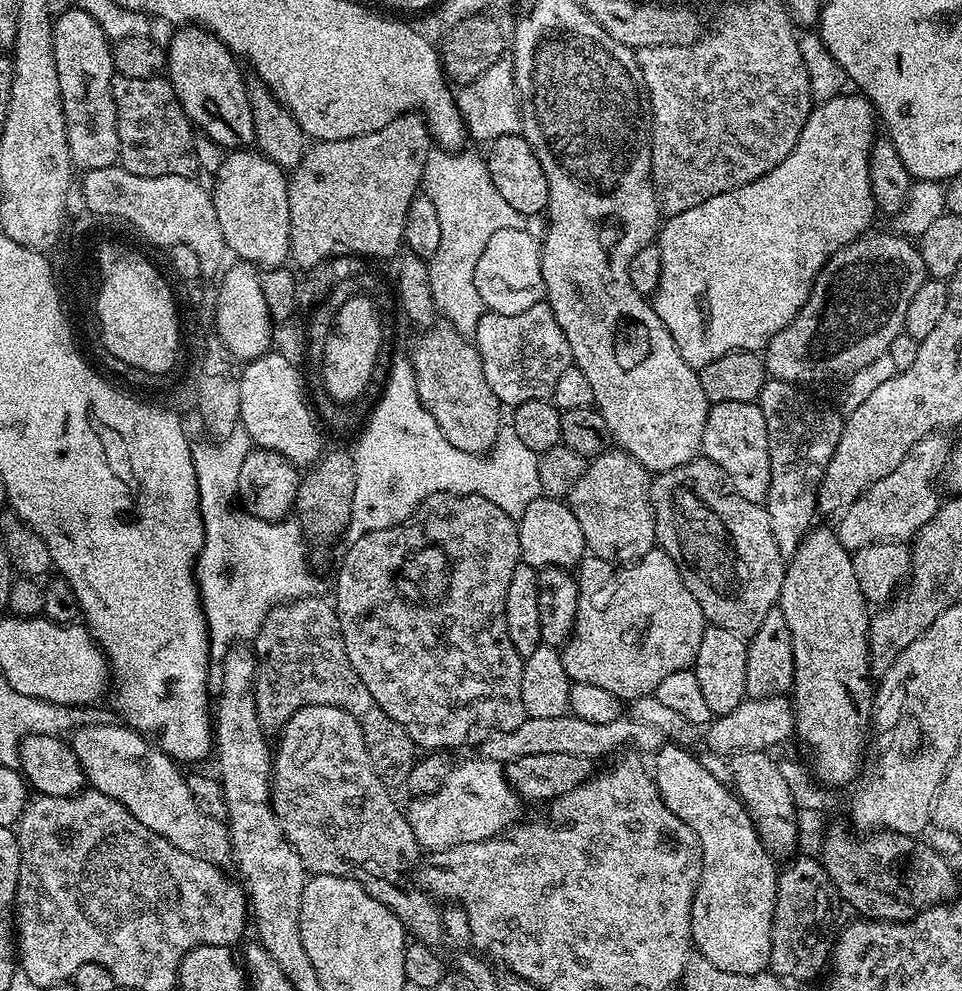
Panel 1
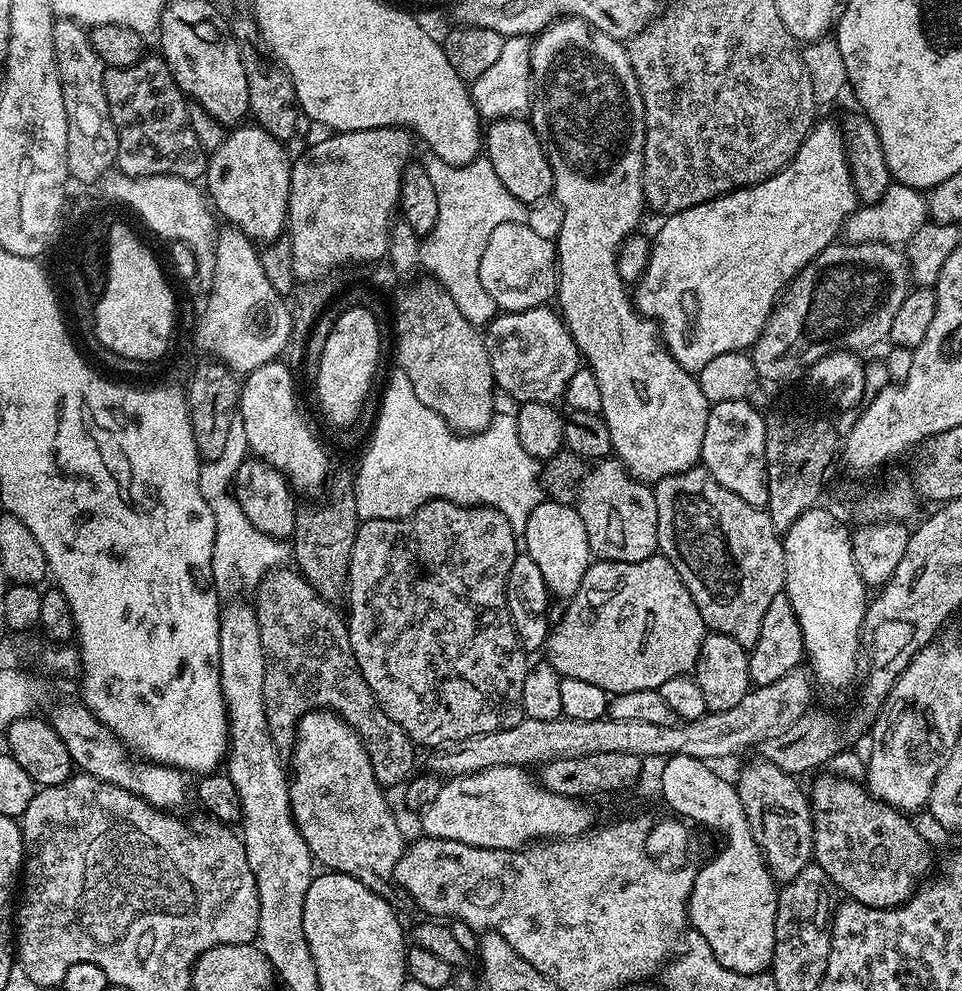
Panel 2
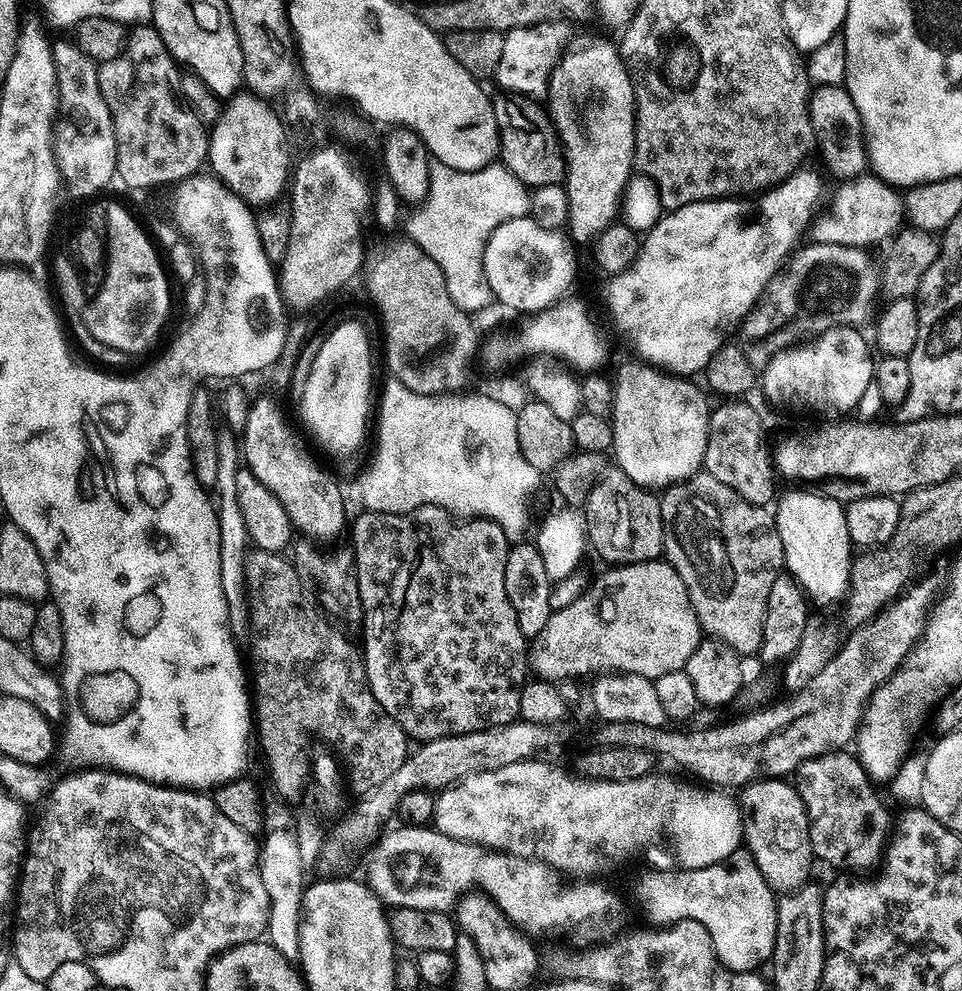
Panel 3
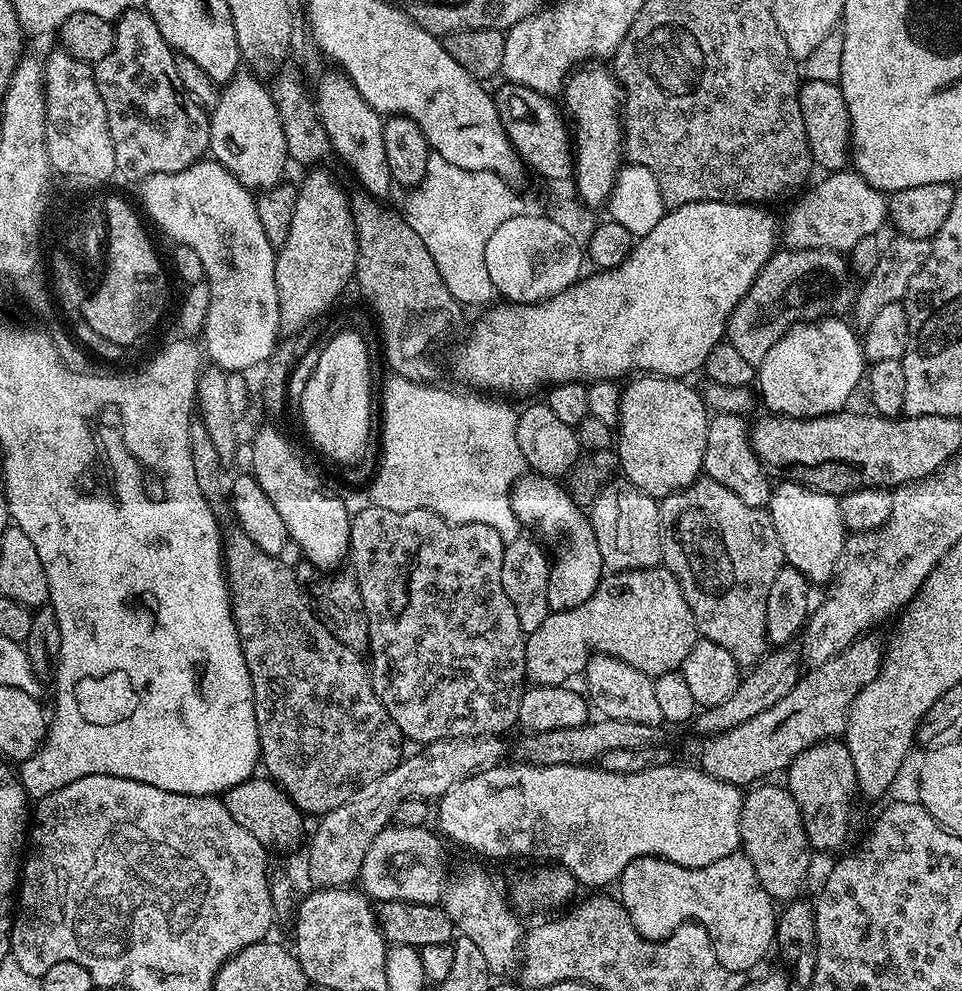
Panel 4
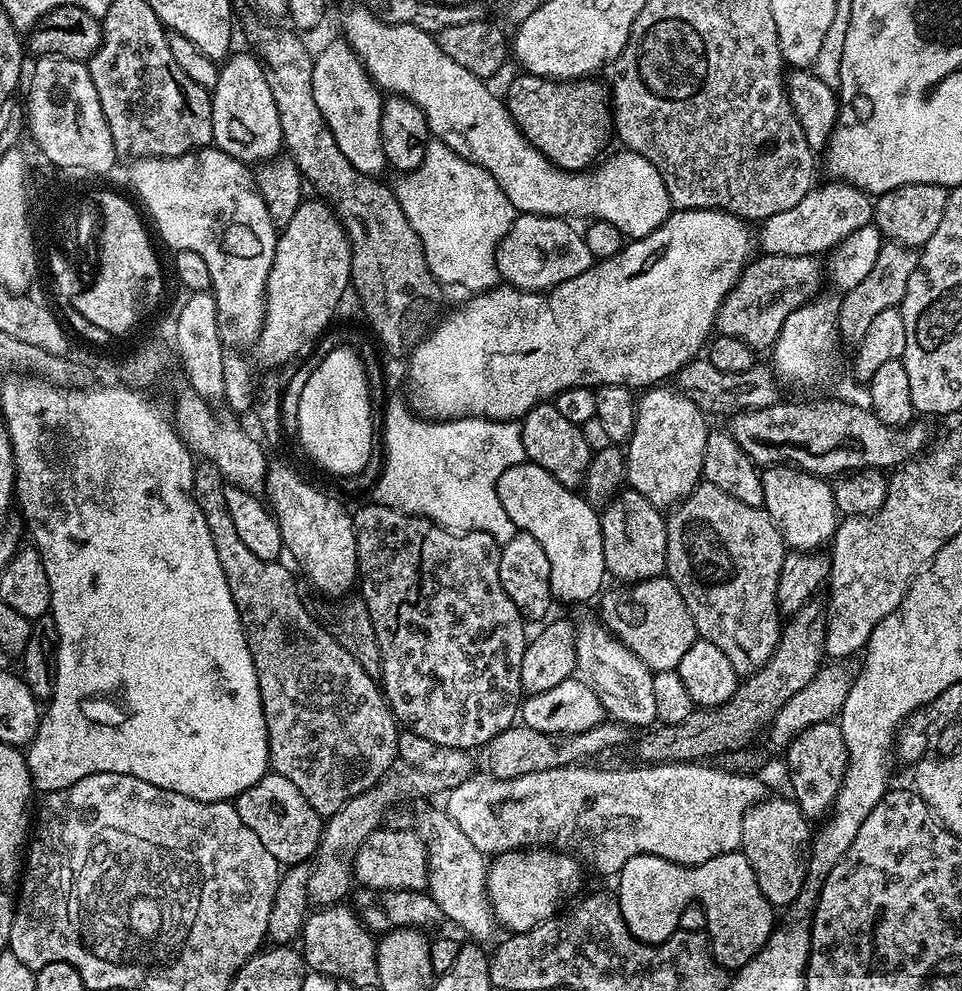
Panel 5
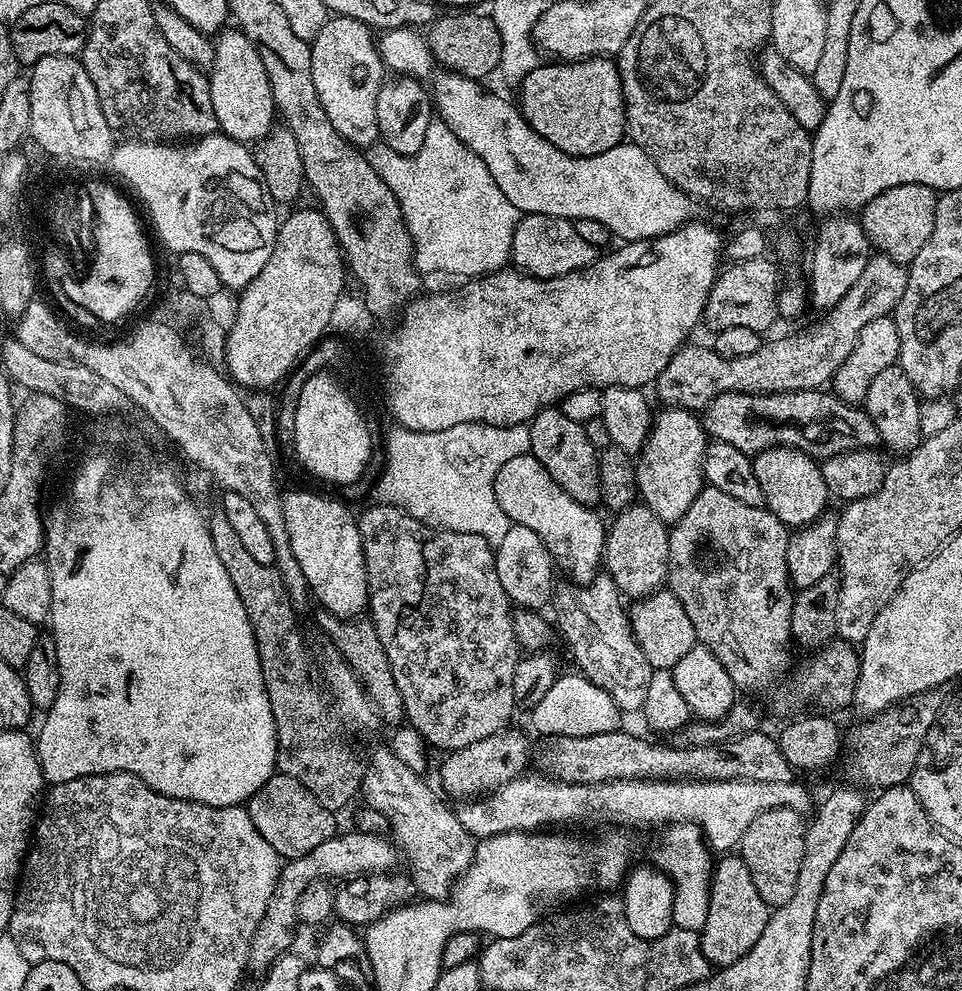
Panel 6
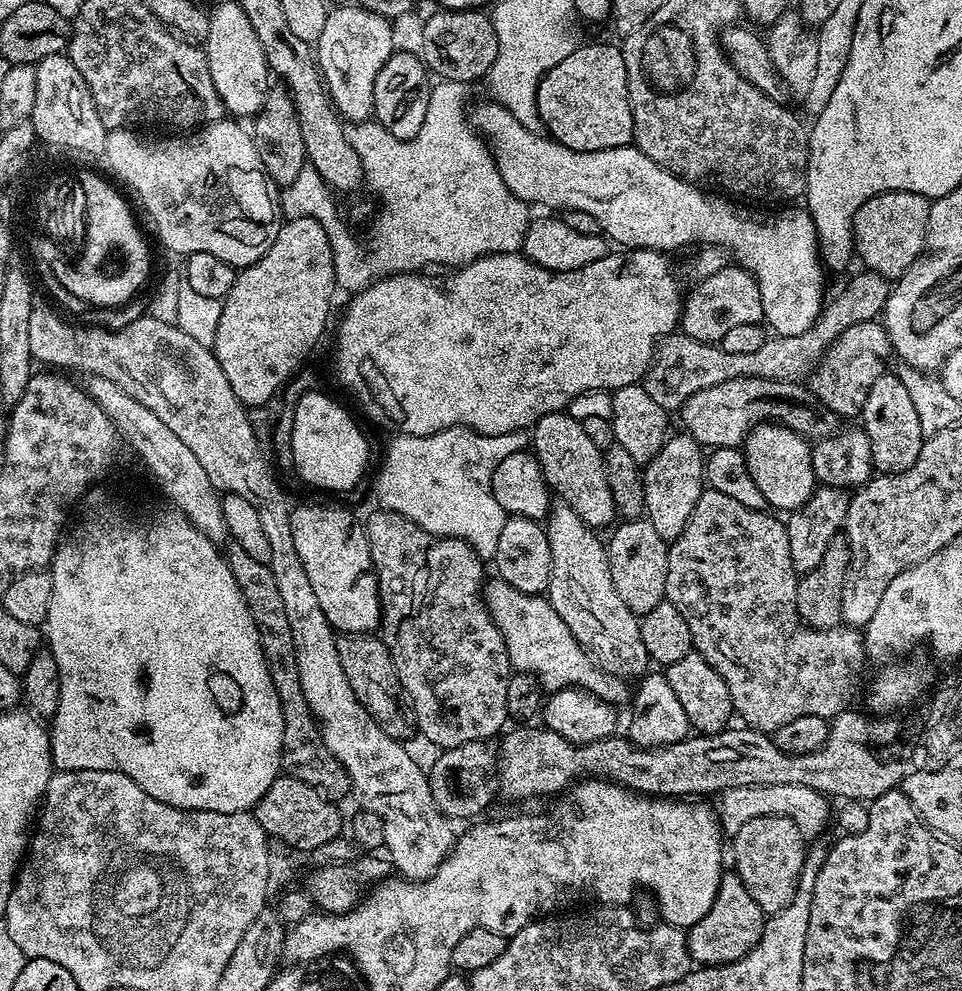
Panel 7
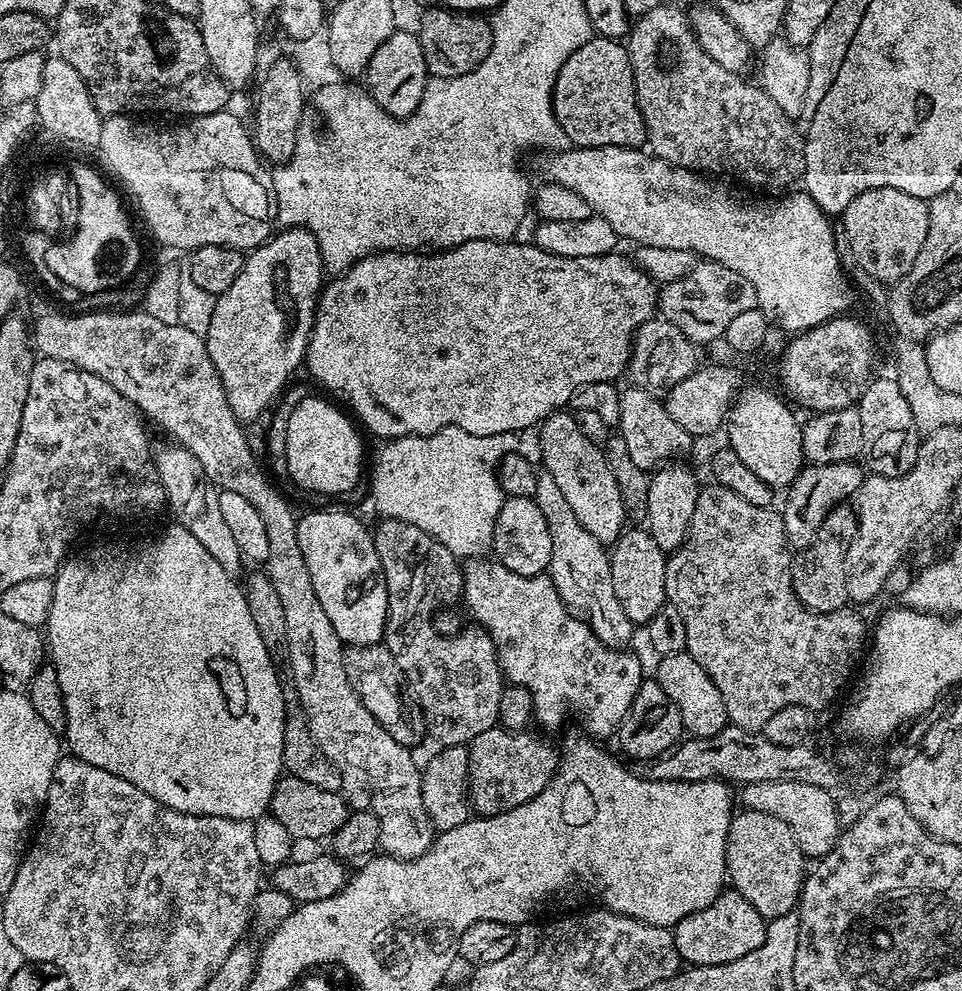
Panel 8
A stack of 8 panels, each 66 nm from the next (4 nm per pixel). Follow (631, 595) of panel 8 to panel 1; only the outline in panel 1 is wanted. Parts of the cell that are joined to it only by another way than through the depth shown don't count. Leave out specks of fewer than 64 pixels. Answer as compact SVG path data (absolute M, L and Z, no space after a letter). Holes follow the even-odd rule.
M609 450L595 457L566 500L578 518L578 526L582 526L591 555L613 562L635 562L657 547L650 473L629 452Z

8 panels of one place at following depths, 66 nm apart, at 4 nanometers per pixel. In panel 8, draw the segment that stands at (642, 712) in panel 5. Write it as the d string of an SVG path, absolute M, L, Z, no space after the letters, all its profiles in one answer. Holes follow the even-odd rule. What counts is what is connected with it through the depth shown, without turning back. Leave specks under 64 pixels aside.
M541 471L537 475L534 499L542 512L546 514L552 543L550 575L558 594L573 613L583 617L588 627L601 640L613 646L627 645L624 643L631 638L634 625L626 618L622 610L622 602L618 602L618 594L614 594L609 549L600 544L598 538L594 538L594 534L590 534L586 526L582 526L582 522L578 522L578 517L574 515L574 510L570 510L566 497L562 495L562 490L554 486L554 478L550 478L548 472Z

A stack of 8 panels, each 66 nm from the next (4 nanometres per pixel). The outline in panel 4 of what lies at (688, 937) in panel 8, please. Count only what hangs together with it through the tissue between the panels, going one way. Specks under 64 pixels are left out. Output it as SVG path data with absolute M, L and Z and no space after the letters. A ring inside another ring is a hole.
M737 850L718 862L710 862L710 866L687 869L686 876L688 883L678 882L671 887L671 913L708 929L716 957L726 970L751 973L751 968L758 967L776 944L778 908L762 890L750 858Z

